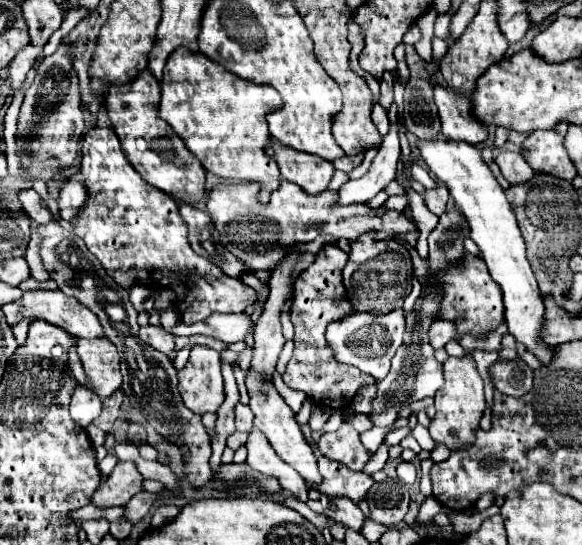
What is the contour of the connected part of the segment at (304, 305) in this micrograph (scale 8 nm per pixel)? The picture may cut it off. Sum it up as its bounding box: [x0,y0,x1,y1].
[282,244,376,408]

